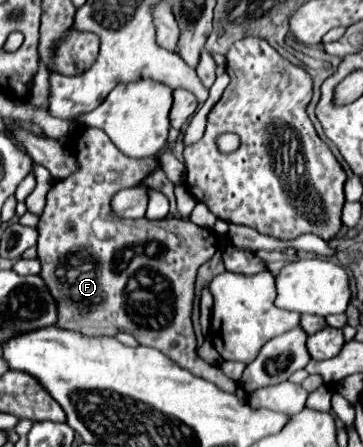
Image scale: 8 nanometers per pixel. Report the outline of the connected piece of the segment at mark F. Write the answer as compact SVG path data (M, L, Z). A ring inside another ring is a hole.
M88 127L84 133L76 135L76 141L72 137L72 145L76 145L76 159L80 163L80 171L62 179L62 181L56 181L54 187L50 189L48 193L48 201L46 201L46 209L44 213L40 215L40 221L38 221L38 259L40 259L40 265L42 265L42 271L40 271L40 277L44 279L44 283L48 285L48 291L52 293L52 297L56 297L56 305L60 305L60 321L56 321L56 325L60 325L60 329L76 329L78 333L88 333L88 337L114 337L118 335L120 331L128 333L140 343L140 345L148 345L148 347L154 347L154 349L160 349L166 357L170 357L172 361L176 361L180 367L188 369L190 373L194 373L196 377L202 377L214 385L218 385L222 391L230 391L230 393L236 393L238 391L238 383L228 379L220 367L214 367L214 365L208 365L206 361L202 361L198 355L196 355L196 337L194 337L194 331L192 331L192 321L190 321L190 315L192 315L192 303L194 303L194 279L196 279L196 271L202 263L206 263L214 251L218 249L218 237L214 235L214 231L210 229L202 229L198 225L194 225L192 221L186 221L186 219L174 219L174 217L166 217L160 220L149 219L120 219L116 221L112 209L110 209L110 197L122 189L122 185L138 185L140 181L144 181L146 175L150 175L156 167L156 161L154 157L148 157L148 159L130 159L126 155L122 155L114 145L112 141L108 139L108 135L96 127ZM94 217L114 217L114 219L106 219L106 221L100 221L104 223L104 229L102 229L102 237L94 235ZM138 273L144 273L144 299L134 299L134 301L128 301L126 295L124 295L124 289L126 289L126 283L130 277L136 277Z

